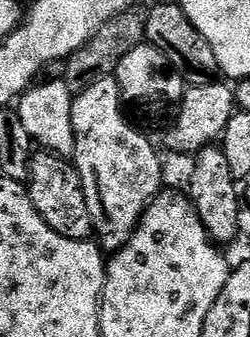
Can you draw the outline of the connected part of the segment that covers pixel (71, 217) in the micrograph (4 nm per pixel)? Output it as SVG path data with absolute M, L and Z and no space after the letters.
M36 150L27 165L25 190L33 209L37 209L37 213L45 221L45 225L53 229L53 233L61 233L61 237L69 237L73 241L92 238L89 201L85 201L81 177L70 158L54 155L51 151Z

